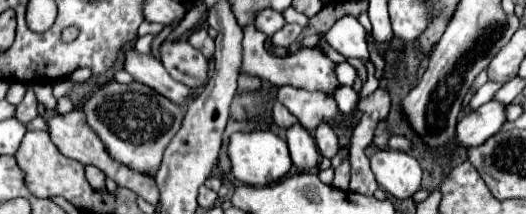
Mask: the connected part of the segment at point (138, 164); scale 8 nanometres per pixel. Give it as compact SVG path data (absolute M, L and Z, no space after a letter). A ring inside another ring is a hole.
M136 81L130 85L116 83L100 87L92 97L86 99L82 109L86 113L88 125L98 133L106 145L106 151L116 161L122 161L124 165L150 175L156 175L162 153L180 129L184 117L184 107L174 105L154 89Z

